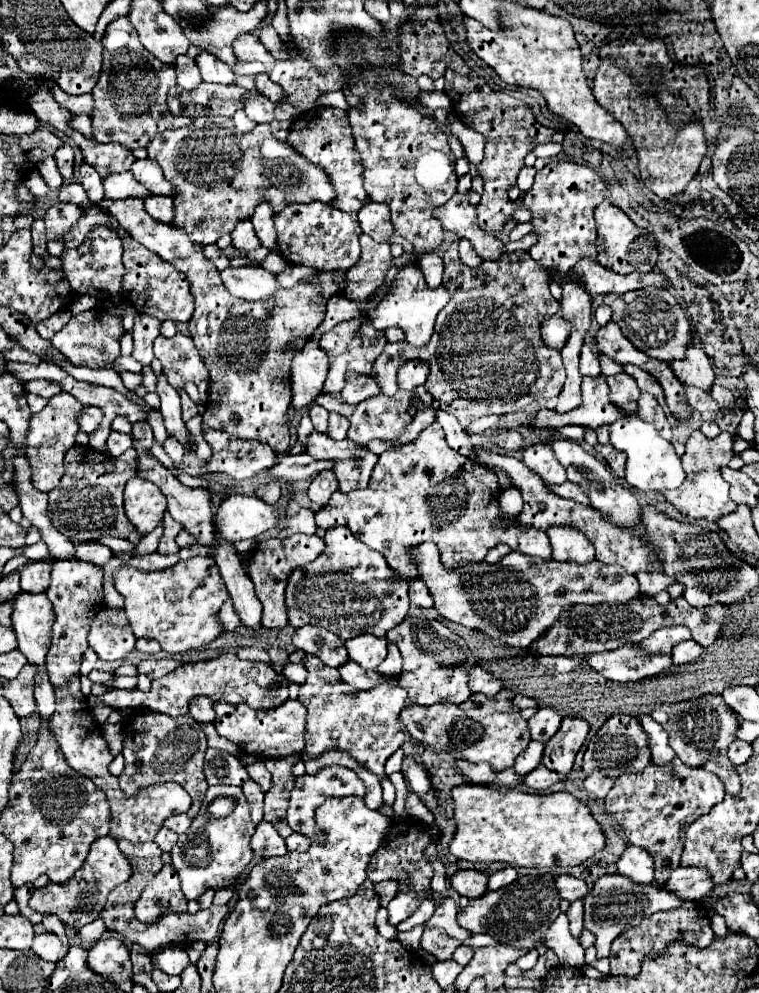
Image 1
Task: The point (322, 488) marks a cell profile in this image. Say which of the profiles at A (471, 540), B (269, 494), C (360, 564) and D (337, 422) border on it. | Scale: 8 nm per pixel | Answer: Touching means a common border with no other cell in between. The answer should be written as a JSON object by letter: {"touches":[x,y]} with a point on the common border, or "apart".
{"A":{"touches":[330,500]},"B":"apart","C":"apart","D":"apart"}

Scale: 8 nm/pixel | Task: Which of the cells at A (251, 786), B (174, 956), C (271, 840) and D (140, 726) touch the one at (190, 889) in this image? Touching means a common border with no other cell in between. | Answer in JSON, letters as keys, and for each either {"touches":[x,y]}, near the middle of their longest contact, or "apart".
{"A":{"touches":[248,809]},"B":"apart","C":{"touches":[250,844]},"D":{"touches":[196,814]}}

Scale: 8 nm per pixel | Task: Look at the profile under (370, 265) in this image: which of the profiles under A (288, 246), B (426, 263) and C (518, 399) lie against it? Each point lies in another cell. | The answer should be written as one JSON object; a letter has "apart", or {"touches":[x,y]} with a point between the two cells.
{"A":{"touches":[359,255]},"B":"apart","C":"apart"}

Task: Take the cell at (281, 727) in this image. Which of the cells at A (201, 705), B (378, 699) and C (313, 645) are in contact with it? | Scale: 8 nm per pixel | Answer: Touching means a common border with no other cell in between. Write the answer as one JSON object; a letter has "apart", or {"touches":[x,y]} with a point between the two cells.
{"A":{"touches":[214,711]},"B":{"touches":[305,722]},"C":"apart"}

